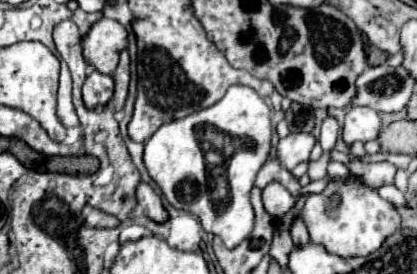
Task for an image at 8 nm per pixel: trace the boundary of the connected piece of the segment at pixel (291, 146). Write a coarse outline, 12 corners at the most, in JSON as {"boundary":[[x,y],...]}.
{"boundary":[[291,133],[275,147],[283,169],[309,159],[317,139]]}

